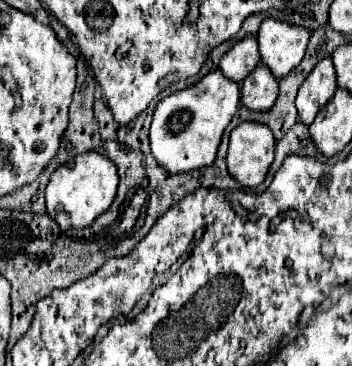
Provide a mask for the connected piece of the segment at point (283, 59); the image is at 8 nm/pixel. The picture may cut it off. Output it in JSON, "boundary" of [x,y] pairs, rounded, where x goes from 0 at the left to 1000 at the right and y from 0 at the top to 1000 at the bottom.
{"boundary":[[[753,49],[730,87],[741,169],[764,180],[781,213],[804,213],[861,164],[878,98],[884,93],[872,77]]]}

